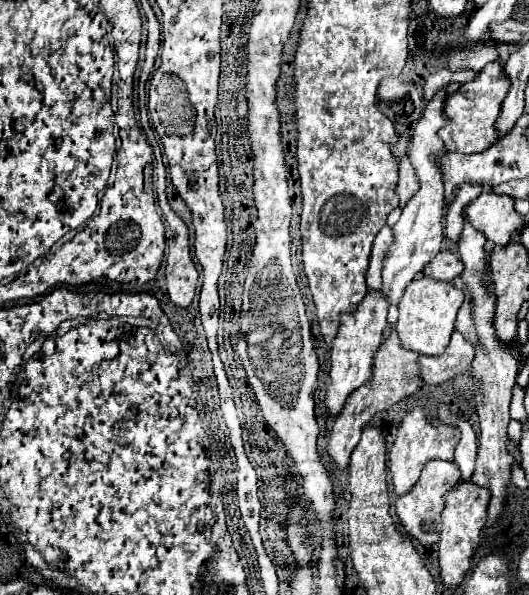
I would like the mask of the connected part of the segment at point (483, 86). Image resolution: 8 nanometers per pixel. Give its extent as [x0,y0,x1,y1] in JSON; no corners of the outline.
[438,61,510,155]

